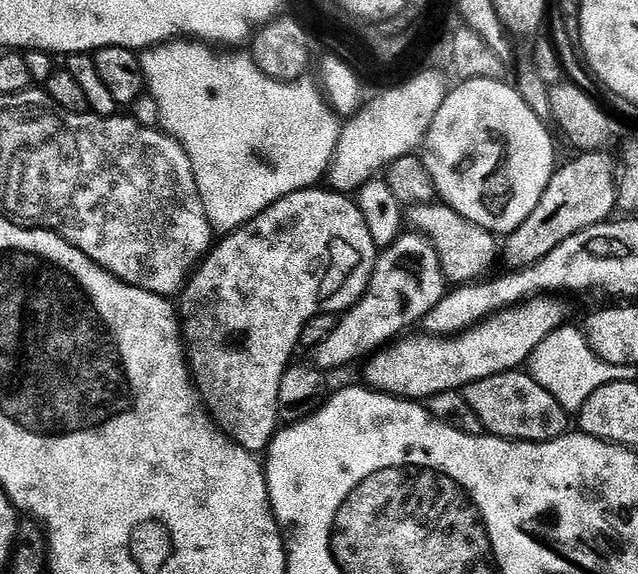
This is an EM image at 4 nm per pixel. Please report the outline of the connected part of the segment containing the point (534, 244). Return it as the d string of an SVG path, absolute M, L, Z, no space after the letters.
M608 150L582 152L573 155L574 158L569 164L561 163L557 167L556 173L550 178L550 182L538 202L538 206L534 206L534 214L530 214L530 218L526 218L526 222L522 222L522 226L518 226L518 230L514 230L503 243L502 260L503 263L504 260L508 263L509 269L529 268L530 265L537 264L542 258L546 258L546 254L550 254L550 250L562 246L562 242L566 242L566 238L574 238L574 234L578 234L590 226L603 224L617 211L618 160L610 153L611 151Z

